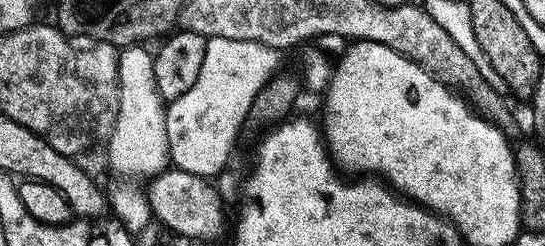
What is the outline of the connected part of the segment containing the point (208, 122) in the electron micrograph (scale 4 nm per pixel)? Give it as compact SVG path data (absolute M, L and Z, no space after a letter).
M224 37L210 38L205 47L205 63L201 63L201 72L198 73L193 87L189 87L189 91L174 98L166 106L168 141L199 141L199 161L195 161L195 165L211 165L211 169L219 165L226 170L230 162L231 148L234 147L235 140L241 137L243 123L247 120L247 112L253 99L267 86L267 82L280 72L279 57L280 50L262 45L261 42Z

